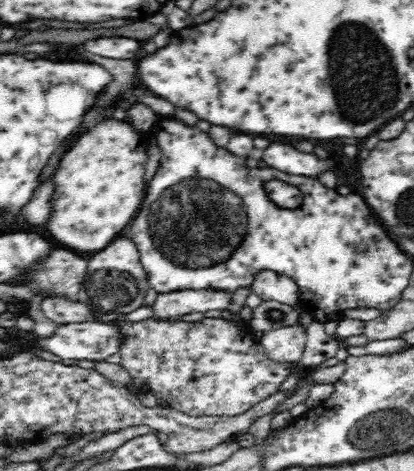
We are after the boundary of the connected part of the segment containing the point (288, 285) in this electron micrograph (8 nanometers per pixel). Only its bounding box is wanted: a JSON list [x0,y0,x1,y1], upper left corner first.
[249,270,299,305]

